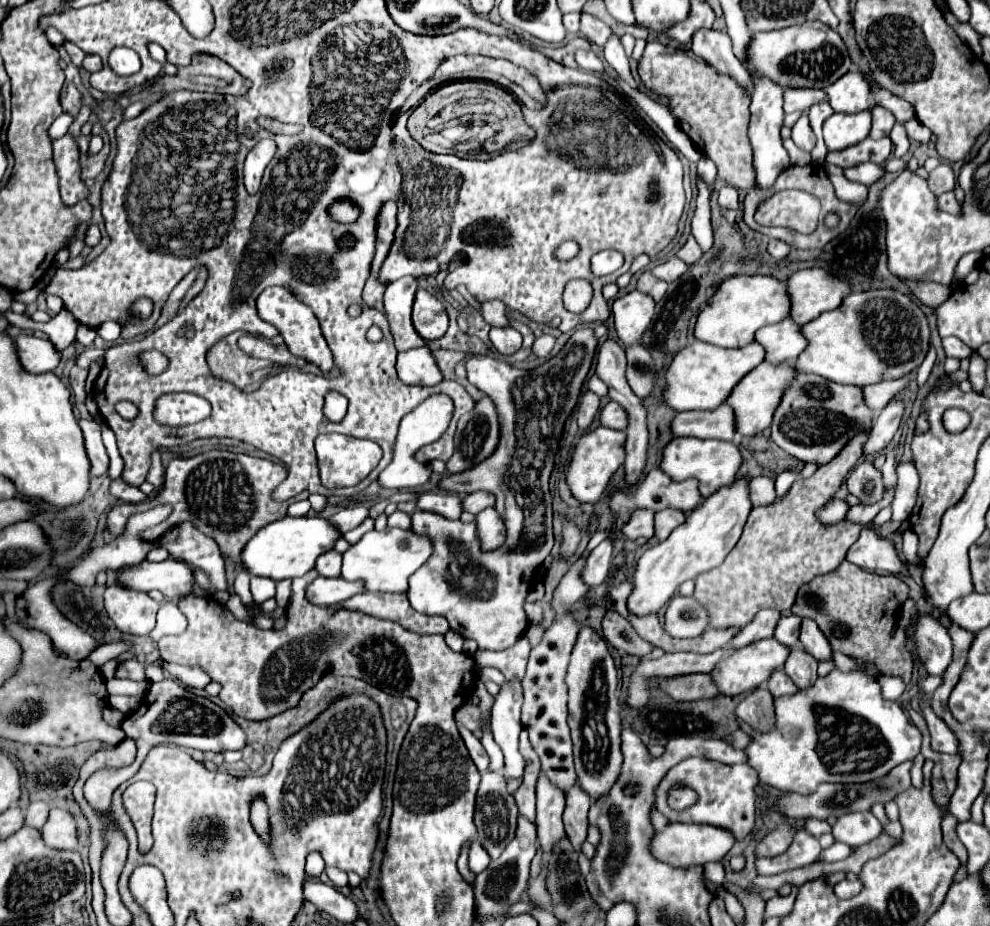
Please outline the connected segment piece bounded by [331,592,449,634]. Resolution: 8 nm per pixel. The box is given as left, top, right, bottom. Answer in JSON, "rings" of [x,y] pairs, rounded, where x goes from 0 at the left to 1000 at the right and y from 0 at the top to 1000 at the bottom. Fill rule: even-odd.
{"rings":[[[369,639],[334,654],[334,659],[359,659],[379,667],[395,670],[405,674],[407,678],[423,685],[449,685],[454,680],[454,672],[447,665],[431,665],[423,663],[415,657],[409,641],[383,641]]]}

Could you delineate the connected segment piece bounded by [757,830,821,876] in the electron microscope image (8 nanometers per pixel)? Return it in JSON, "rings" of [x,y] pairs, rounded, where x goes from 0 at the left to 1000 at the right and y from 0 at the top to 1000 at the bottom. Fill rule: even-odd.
{"rings":[[[807,896],[799,914],[791,922],[781,924],[781,927],[767,927],[765,942],[771,946],[779,946],[779,944],[787,944],[793,940],[809,937],[809,935],[819,933],[827,922],[829,922],[827,907],[823,903],[817,903],[813,896]]]}

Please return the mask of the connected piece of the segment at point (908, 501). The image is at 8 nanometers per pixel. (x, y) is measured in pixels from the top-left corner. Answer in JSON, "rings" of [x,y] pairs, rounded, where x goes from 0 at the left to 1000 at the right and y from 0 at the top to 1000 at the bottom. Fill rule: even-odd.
{"rings":[[[908,499],[906,501],[906,533],[904,540],[900,542],[902,551],[902,564],[912,564],[918,559],[924,540],[926,540],[926,525],[928,525],[928,514],[926,508],[920,499]]]}

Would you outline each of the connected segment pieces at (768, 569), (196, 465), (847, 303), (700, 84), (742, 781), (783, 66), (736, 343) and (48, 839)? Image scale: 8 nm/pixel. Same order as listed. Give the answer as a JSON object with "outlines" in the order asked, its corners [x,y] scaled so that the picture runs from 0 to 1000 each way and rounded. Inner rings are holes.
{"outlines":[[[[874,462],[860,473],[852,486],[839,499],[827,503],[819,516],[805,516],[789,540],[761,549],[746,585],[732,607],[702,624],[700,646],[712,654],[718,676],[751,678],[771,657],[797,659],[809,631],[843,616],[854,605],[858,590],[868,581],[870,568],[858,562],[831,566],[825,559],[825,551],[841,538],[858,508],[870,495],[878,467],[880,462]]],[[[211,486],[203,488],[193,495],[175,495],[171,503],[167,505],[167,525],[165,529],[155,538],[146,540],[140,544],[124,544],[116,546],[110,553],[108,564],[114,564],[114,577],[122,579],[128,568],[128,559],[140,553],[148,553],[155,546],[161,544],[173,544],[175,553],[173,557],[163,564],[163,568],[148,570],[142,577],[142,583],[146,585],[157,585],[161,579],[169,572],[179,568],[183,562],[191,562],[197,570],[201,570],[205,577],[217,581],[225,598],[231,598],[237,603],[239,611],[243,611],[243,594],[245,587],[268,566],[278,564],[288,557],[288,551],[294,542],[299,540],[311,539],[310,531],[304,531],[288,542],[274,542],[274,529],[288,518],[288,503],[278,501],[268,495],[258,495],[249,490],[237,490],[229,486]]],[[[904,313],[860,315],[843,335],[809,354],[815,376],[807,382],[803,400],[825,404],[845,415],[876,417],[890,410],[906,410],[928,397],[938,376],[938,350],[932,335]]],[[[654,45],[649,63],[645,65],[645,80],[658,99],[676,104],[678,123],[698,153],[722,175],[726,192],[746,205],[759,205],[763,186],[759,181],[759,160],[755,156],[757,108],[746,99],[742,86],[718,78],[698,54],[666,45]]],[[[696,819],[696,821],[690,823],[688,829],[678,829],[678,832],[670,838],[670,842],[666,844],[666,849],[664,849],[664,853],[662,853],[662,870],[664,870],[664,875],[666,875],[668,879],[674,881],[676,888],[720,890],[720,892],[724,892],[724,894],[736,896],[736,898],[740,901],[742,909],[746,909],[746,907],[751,907],[753,903],[757,903],[757,901],[763,896],[763,864],[765,864],[765,860],[763,860],[763,849],[765,849],[765,844],[767,844],[767,838],[765,838],[765,834],[763,834],[759,827],[753,827],[753,825],[734,827],[734,825],[728,825],[728,823],[724,823],[724,821]],[[684,844],[692,844],[692,847],[696,847],[698,851],[702,851],[704,857],[706,857],[706,866],[704,866],[702,870],[698,870],[696,875],[692,875],[692,877],[680,877],[680,875],[678,875],[678,883],[676,883],[676,879],[674,879],[674,875],[676,875],[676,870],[674,870],[674,851],[676,851],[676,847],[684,847]]],[[[815,24],[779,35],[763,35],[755,52],[755,73],[761,82],[777,84],[789,95],[835,97],[860,76],[858,54],[852,41],[831,24]]],[[[740,298],[728,307],[722,320],[708,335],[700,363],[720,374],[748,376],[751,371],[761,369],[761,363],[769,352],[785,350],[795,343],[795,333],[793,305],[787,305],[779,298]]],[[[54,873],[49,877],[49,883],[39,898],[43,903],[45,914],[54,918],[78,918],[76,886],[70,877],[62,873]]]]}

